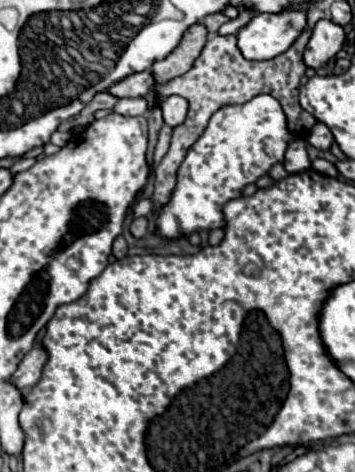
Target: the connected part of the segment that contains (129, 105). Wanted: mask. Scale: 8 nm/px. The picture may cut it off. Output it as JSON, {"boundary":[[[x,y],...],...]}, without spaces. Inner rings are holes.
{"boundary":[[[120,98],[118,104],[114,106],[114,112],[122,114],[122,116],[142,116],[148,110],[148,102],[146,98]]]}

